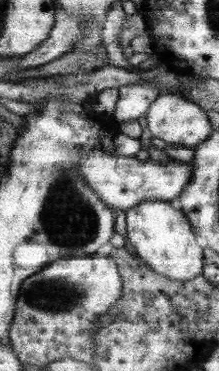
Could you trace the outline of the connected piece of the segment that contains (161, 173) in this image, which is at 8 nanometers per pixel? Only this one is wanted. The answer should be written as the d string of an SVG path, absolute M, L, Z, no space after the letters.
M112 144L108 149L105 147L97 152L85 152L79 166L80 176L86 180L106 206L125 213L148 200L165 200L175 203L176 196L183 192L190 173L191 162L179 163L179 161L169 159L163 164L150 160L141 161L134 157L125 158L115 151Z

